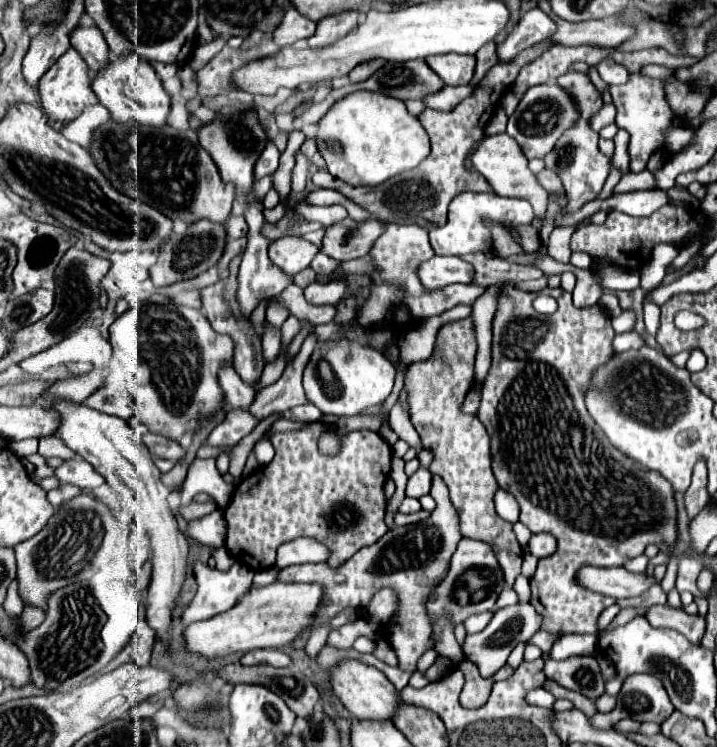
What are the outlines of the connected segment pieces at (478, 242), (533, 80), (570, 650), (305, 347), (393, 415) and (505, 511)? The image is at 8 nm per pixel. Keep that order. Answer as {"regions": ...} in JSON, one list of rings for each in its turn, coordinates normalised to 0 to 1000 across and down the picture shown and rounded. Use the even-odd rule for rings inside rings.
{"regions":[[[[653,256],[653,258],[642,258],[628,272],[625,296],[619,304],[608,304],[600,309],[600,325],[608,341],[644,344],[653,339],[681,339],[686,333],[686,312],[681,296],[711,307],[720,301],[739,301],[742,293],[745,293],[745,282],[734,266],[709,266],[697,261],[675,261],[675,258]]],[[[775,60],[764,66],[759,74],[745,79],[742,84],[731,87],[725,100],[720,103],[720,111],[714,122],[720,127],[731,127],[736,116],[753,114],[753,111],[773,111],[781,100],[798,92],[803,82],[817,82],[820,87],[834,87],[845,74],[837,74],[837,68],[826,68],[820,60],[809,63],[792,63],[792,60]]],[[[784,850],[767,869],[770,882],[789,882],[798,877],[831,877],[831,850]]],[[[430,448],[421,459],[418,473],[410,478],[410,483],[396,494],[396,502],[382,513],[379,518],[371,518],[368,523],[357,526],[354,539],[346,545],[346,550],[357,561],[368,561],[385,550],[399,550],[407,545],[427,539],[427,529],[421,515],[424,491],[430,489],[430,481],[438,467],[438,448]]],[[[550,542],[550,548],[544,550],[544,569],[558,582],[558,588],[563,588],[569,596],[575,596],[583,606],[591,601],[589,593],[586,593],[586,585],[580,580],[580,574],[575,572],[572,561],[561,553],[561,548],[555,542]]],[[[695,655],[689,663],[689,673],[692,673],[692,687],[711,700],[720,700],[724,696],[725,680],[720,668],[714,668],[714,663],[709,663],[709,657]]]]}

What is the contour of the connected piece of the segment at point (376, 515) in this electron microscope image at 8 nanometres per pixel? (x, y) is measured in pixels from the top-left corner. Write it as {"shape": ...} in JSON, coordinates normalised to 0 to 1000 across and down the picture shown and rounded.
{"shape":[[[446,564],[430,566],[421,574],[379,580],[377,590],[385,601],[382,614],[374,622],[360,625],[326,655],[324,671],[312,684],[312,695],[318,703],[315,735],[332,754],[340,754],[354,764],[379,759],[388,730],[416,719],[438,719],[444,727],[457,732],[460,746],[455,754],[469,762],[480,756],[499,735],[524,727],[524,722],[541,711],[536,697],[541,671],[536,644],[544,636],[547,598],[522,577],[488,577],[474,585],[474,604],[469,609],[449,609],[444,604],[444,588],[449,580],[455,580],[455,569]]]}

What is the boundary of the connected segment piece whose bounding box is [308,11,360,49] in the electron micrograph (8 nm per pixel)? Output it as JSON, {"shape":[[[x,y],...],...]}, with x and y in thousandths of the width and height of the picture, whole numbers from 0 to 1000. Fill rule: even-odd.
{"shape":[[[480,15],[474,20],[446,25],[441,47],[435,47],[430,52],[430,63],[432,66],[446,66],[446,63],[466,60],[469,55],[480,52],[491,39],[497,39],[499,28],[502,28],[502,17],[497,17],[497,15],[485,15],[485,17]]]}

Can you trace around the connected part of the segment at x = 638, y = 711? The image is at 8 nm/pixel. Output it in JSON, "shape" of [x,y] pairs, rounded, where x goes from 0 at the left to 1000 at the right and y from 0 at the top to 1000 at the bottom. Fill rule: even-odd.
{"shape":[[[879,904],[862,928],[862,941],[851,954],[831,954],[826,963],[828,973],[851,976],[859,965],[879,960],[884,965],[923,968],[937,957],[940,946],[926,925],[926,917],[909,904]]]}

